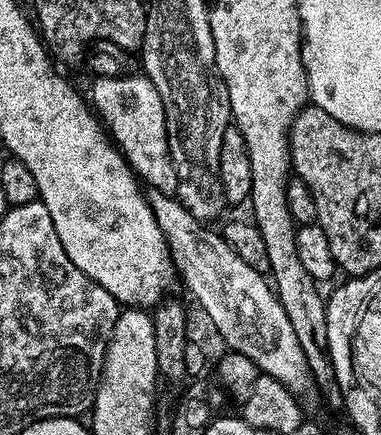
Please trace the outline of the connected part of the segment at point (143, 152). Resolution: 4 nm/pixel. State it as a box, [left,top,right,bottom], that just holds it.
[91,74,178,193]

